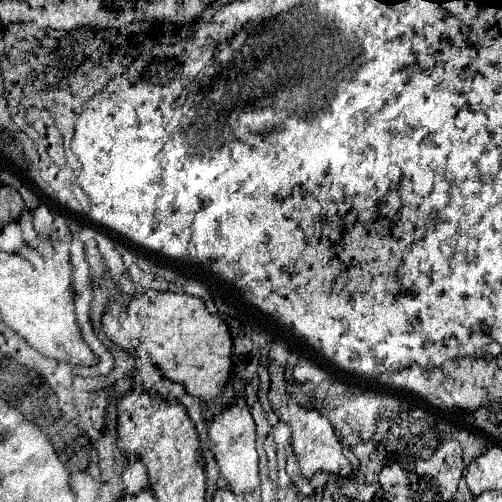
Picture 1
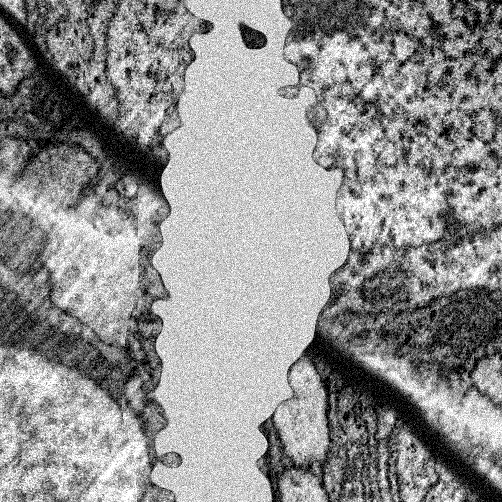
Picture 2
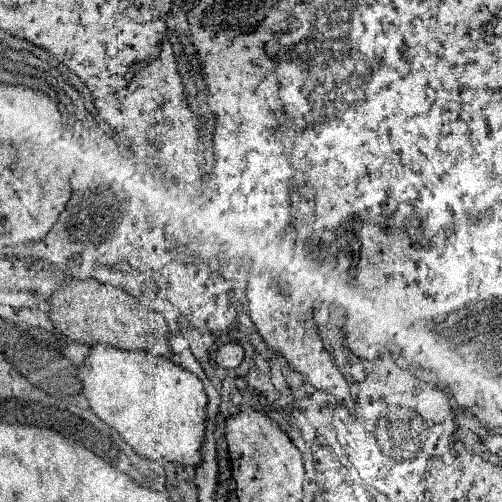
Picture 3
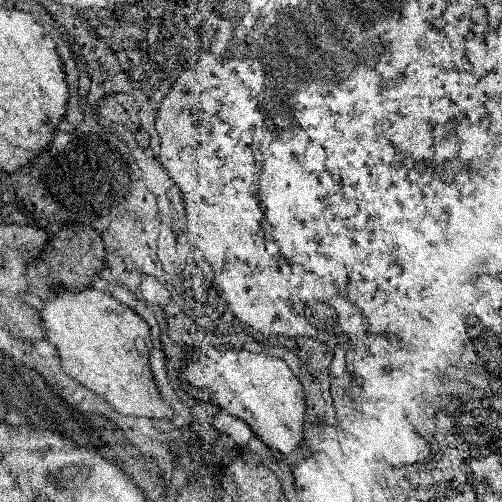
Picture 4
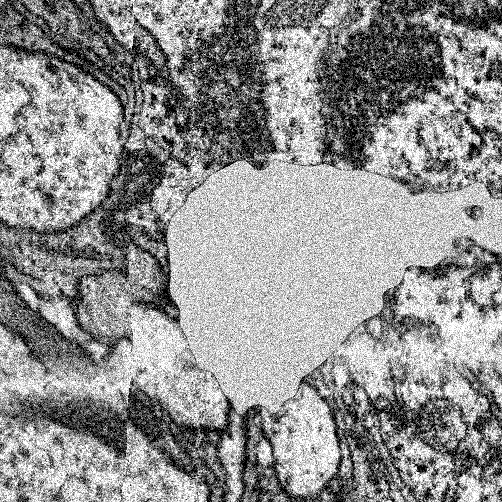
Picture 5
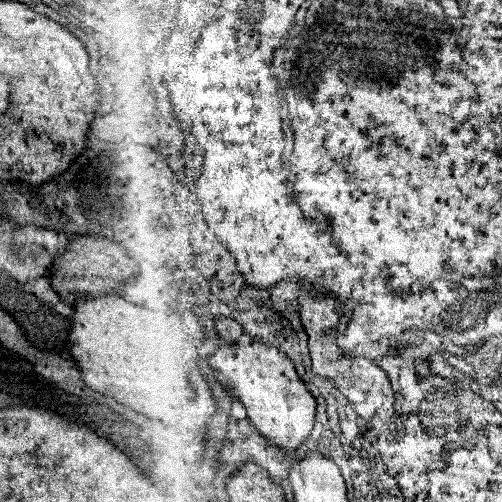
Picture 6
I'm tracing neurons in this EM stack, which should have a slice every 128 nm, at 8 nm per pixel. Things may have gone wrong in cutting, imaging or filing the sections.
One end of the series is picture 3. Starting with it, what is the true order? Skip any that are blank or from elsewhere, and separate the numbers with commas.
3, 5, 6, 2, 4, 1

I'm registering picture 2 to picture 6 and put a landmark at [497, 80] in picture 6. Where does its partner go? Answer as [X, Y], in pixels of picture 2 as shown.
[447, 34]

